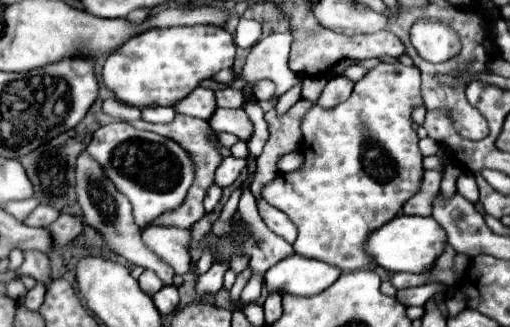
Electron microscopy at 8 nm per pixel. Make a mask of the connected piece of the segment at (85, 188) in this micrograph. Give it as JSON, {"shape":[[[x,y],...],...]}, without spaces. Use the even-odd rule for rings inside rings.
{"shape":[[[83,152],[77,158],[77,186],[75,186],[75,190],[77,190],[79,206],[83,210],[85,224],[97,228],[119,256],[123,256],[125,260],[129,260],[135,266],[143,266],[143,268],[153,270],[163,280],[165,286],[173,286],[173,278],[175,278],[173,268],[169,268],[165,262],[161,262],[153,252],[149,252],[145,248],[145,244],[141,242],[139,226],[133,222],[129,200],[125,200],[125,196],[115,190],[115,186],[105,178],[103,168],[95,160],[91,160],[87,152]]]}

